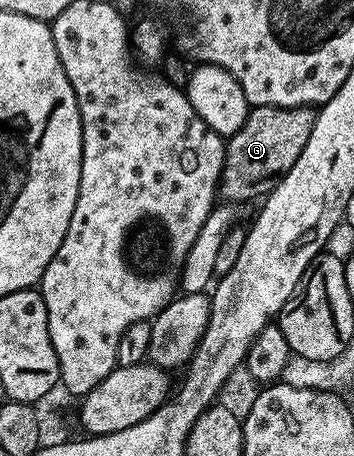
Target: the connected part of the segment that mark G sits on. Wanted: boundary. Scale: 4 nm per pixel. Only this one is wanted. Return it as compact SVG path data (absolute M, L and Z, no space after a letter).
M251 106L243 127L226 139L218 197L227 204L240 204L239 202L247 202L258 194L266 195L276 179L293 168L293 164L297 164L297 156L301 156L301 148L305 148L309 135L313 132L315 116L316 111L310 106Z

